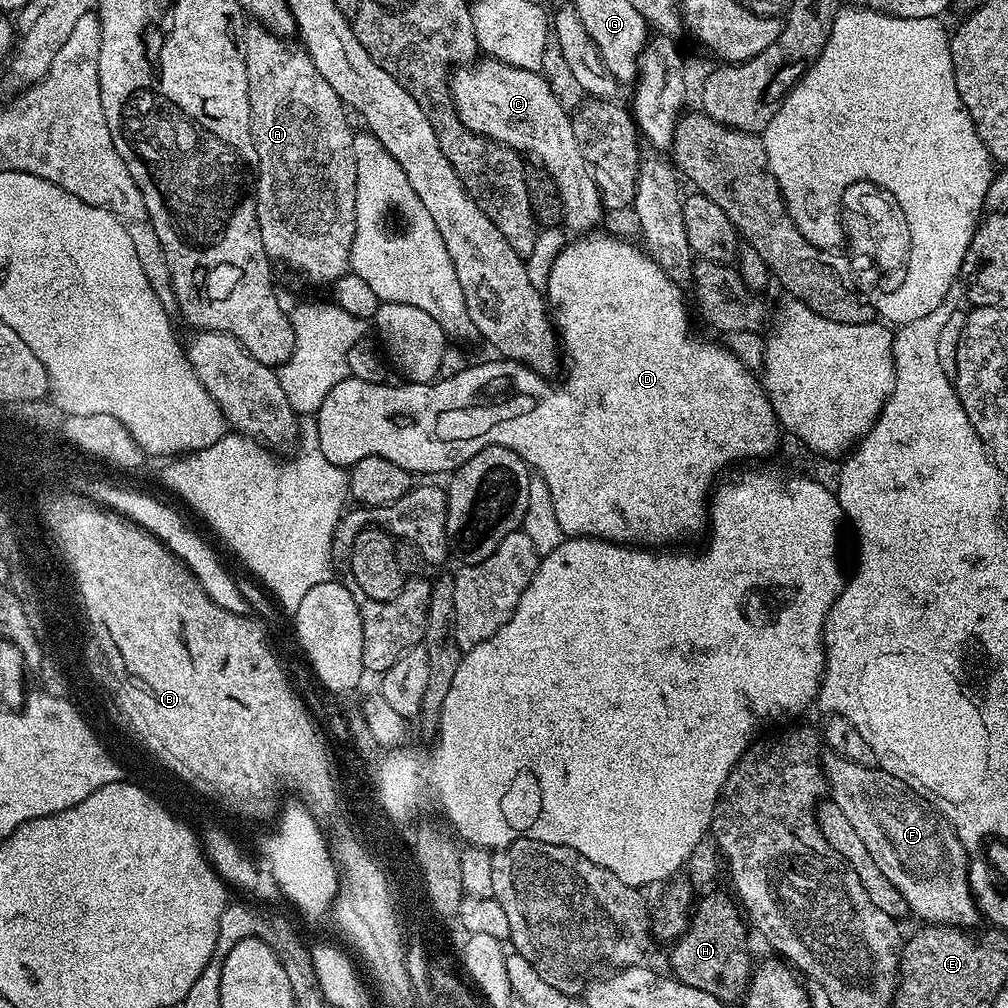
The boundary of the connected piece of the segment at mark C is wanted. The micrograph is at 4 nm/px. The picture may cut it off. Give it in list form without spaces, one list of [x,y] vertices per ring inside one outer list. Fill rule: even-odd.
[[[480,58],[475,63],[459,65],[451,73],[452,101],[458,118],[470,130],[510,146],[515,152],[533,152],[540,159],[537,160],[539,167],[547,168],[558,186],[564,207],[563,223],[569,229],[572,227],[573,233],[588,234],[606,215],[600,186],[582,154],[582,146],[578,146],[578,138],[574,138],[569,109],[564,109],[555,90],[542,77],[540,72],[531,72],[528,68]]]

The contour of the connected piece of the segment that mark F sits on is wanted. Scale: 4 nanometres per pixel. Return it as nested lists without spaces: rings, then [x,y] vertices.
[[[831,754],[825,755],[822,763],[830,799],[838,806],[838,810],[842,810],[842,814],[846,814],[850,826],[854,826],[866,850],[870,850],[870,858],[874,858],[878,870],[882,870],[882,874],[890,878],[890,883],[898,890],[898,894],[902,894],[909,913],[913,917],[916,915],[920,922],[928,926],[975,929],[975,924],[981,923],[982,917],[968,881],[970,853],[951,824],[937,815],[903,780],[897,780],[879,766],[855,764]]]

